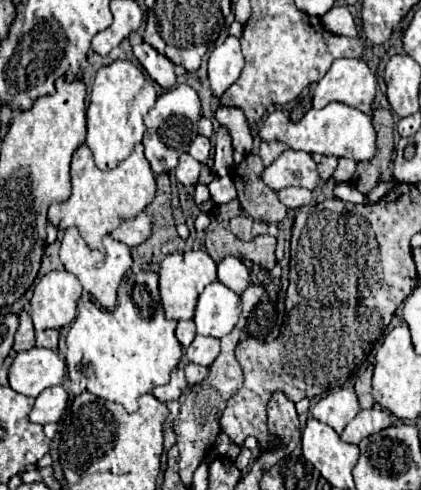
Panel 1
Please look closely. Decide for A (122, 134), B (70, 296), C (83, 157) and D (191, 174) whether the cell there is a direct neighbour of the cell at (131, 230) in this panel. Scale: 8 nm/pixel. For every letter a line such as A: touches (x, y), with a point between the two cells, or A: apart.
A: apart
B: apart
C: touches (125, 220)
D: apart

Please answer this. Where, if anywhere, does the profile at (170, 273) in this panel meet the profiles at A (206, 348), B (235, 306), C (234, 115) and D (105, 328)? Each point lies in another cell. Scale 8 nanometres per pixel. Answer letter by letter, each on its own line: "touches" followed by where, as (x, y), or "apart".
A: apart
B: touches (199, 296)
C: apart
D: touches (161, 302)

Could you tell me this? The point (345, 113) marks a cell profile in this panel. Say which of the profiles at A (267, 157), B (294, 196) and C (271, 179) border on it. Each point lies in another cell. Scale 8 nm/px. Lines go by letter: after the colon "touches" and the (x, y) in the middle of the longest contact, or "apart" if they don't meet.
A: touches (276, 139)
B: apart
C: touches (299, 150)

